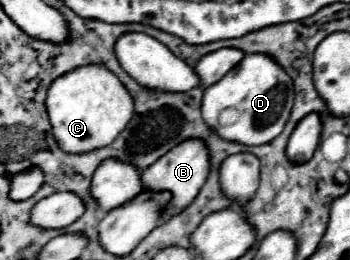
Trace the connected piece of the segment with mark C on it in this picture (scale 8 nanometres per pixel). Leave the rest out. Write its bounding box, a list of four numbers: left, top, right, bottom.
[46,64,134,154]

